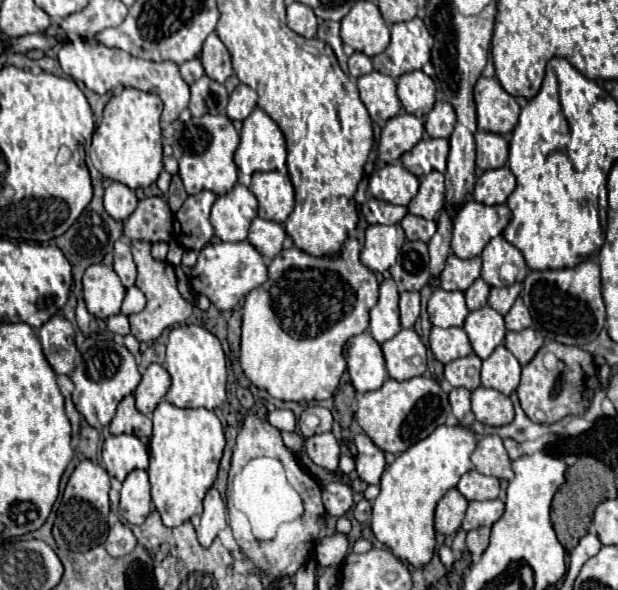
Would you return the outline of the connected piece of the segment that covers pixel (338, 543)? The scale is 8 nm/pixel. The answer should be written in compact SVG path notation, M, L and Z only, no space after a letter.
M347 536L325 537L316 543L315 557L321 567L339 567L347 555Z

